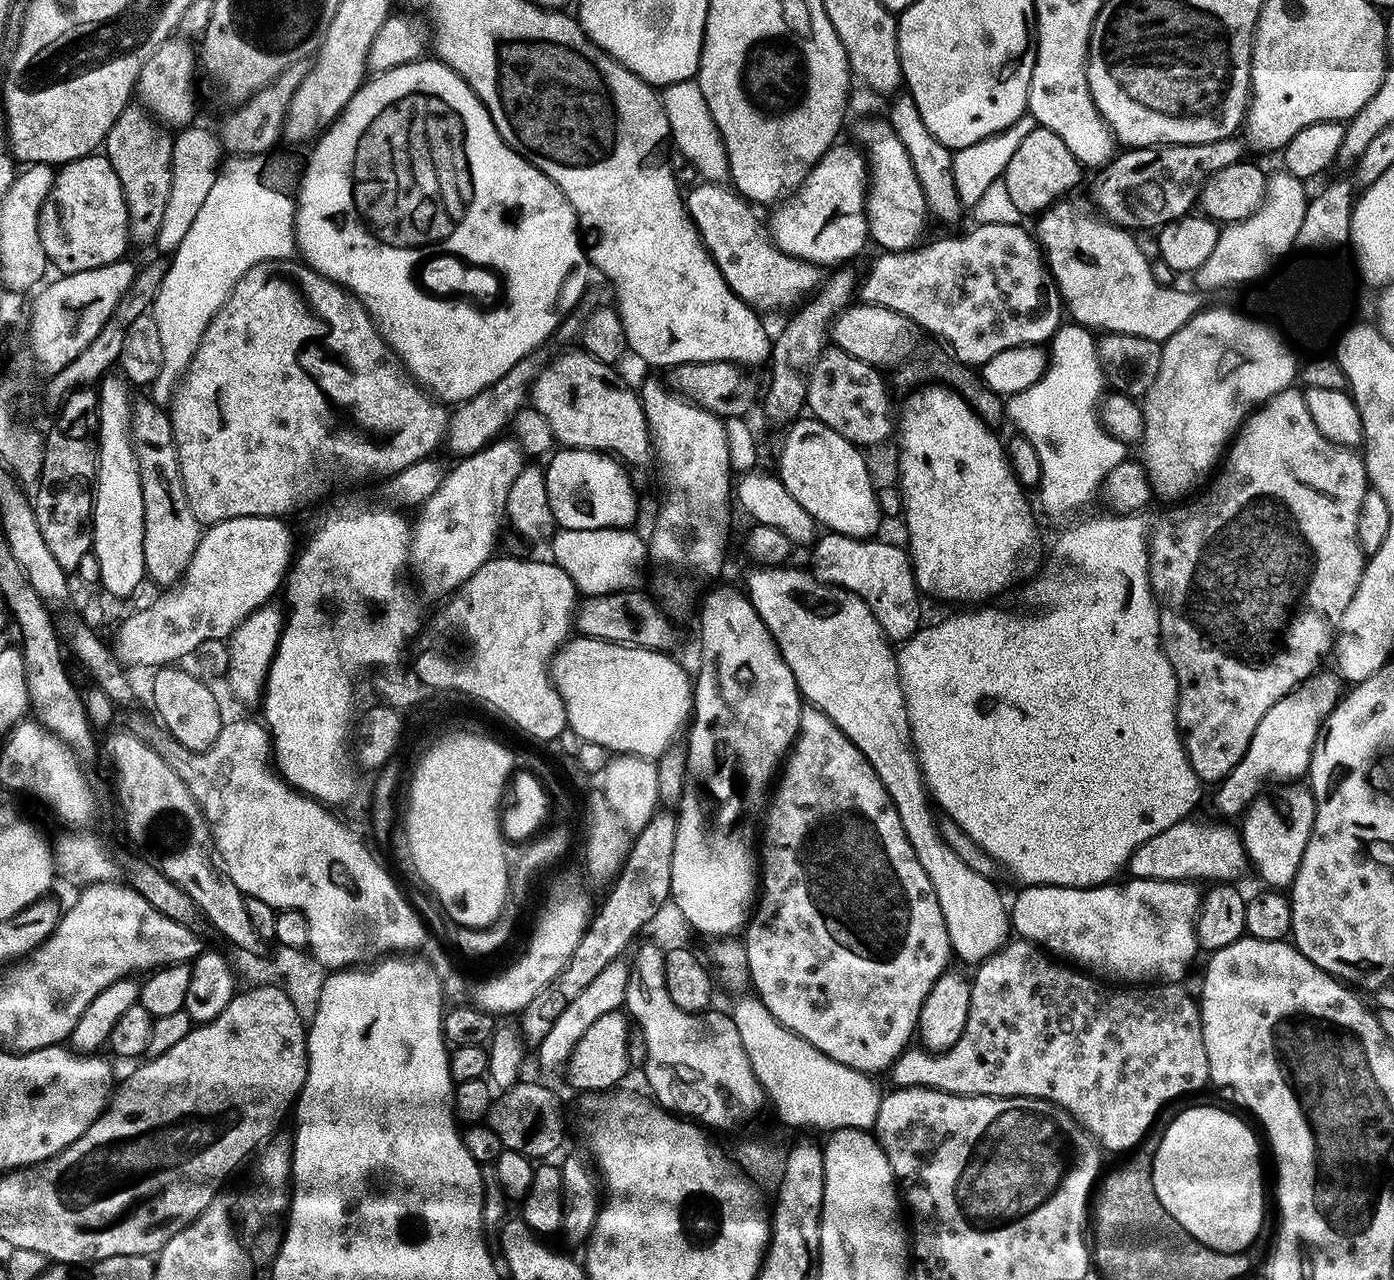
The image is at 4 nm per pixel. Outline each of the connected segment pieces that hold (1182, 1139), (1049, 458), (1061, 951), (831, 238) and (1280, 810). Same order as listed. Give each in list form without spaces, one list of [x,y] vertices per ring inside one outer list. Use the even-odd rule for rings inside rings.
[[[1188,1108],[1185,1112],[1178,1113],[1172,1121],[1167,1121],[1164,1137],[1154,1158],[1154,1190],[1158,1194],[1158,1202],[1162,1202],[1164,1209],[1186,1229],[1188,1235],[1219,1252],[1239,1253],[1259,1234],[1260,1227],[1264,1224],[1264,1180],[1260,1177],[1260,1144],[1256,1141],[1255,1134],[1234,1113],[1227,1112],[1224,1108]]]
[[[1068,322],[1056,331],[1050,341],[1050,359],[1043,378],[1018,395],[1007,397],[1008,416],[1016,423],[1015,431],[1025,436],[1034,450],[1038,450],[1041,478],[1038,493],[1048,512],[1072,512],[1082,507],[1095,492],[1097,495],[1101,491],[1104,479],[1112,473],[1114,466],[1126,459],[1126,445],[1107,432],[1098,415],[1106,392],[1104,388],[1106,381],[1100,359],[1096,357],[1093,333],[1075,322]]]
[[[1125,879],[1125,884],[1121,882],[1109,882],[1094,888],[1059,888],[1053,884],[1029,884],[1021,887],[1020,893],[1013,900],[1010,900],[1010,928],[1019,939],[1029,940],[1031,944],[1037,944],[1042,949],[1047,949],[1053,957],[1063,958],[1073,965],[1084,970],[1091,970],[1097,977],[1111,978],[1116,982],[1140,982],[1145,976],[1148,982],[1180,982],[1185,978],[1188,967],[1192,964],[1192,959],[1198,953],[1196,943],[1196,913],[1200,910],[1202,892],[1195,883],[1187,880],[1134,880]]]
[[[837,142],[820,157],[820,163],[814,165],[811,170],[808,171],[806,179],[800,183],[799,188],[795,189],[783,202],[777,203],[775,207],[771,209],[772,212],[772,228],[770,224],[770,235],[772,242],[776,244],[783,252],[790,254],[791,256],[797,256],[800,260],[806,260],[809,264],[815,264],[817,266],[825,266],[824,264],[832,264],[830,266],[840,266],[845,262],[848,262],[851,256],[856,256],[864,248],[864,243],[869,243],[870,237],[868,235],[868,213],[866,211],[866,181],[870,175],[866,167],[866,157],[859,147],[853,146],[851,143],[843,144],[843,142]]]
[[[1288,786],[1276,796],[1276,804],[1267,794],[1261,794],[1249,804],[1242,817],[1242,839],[1251,867],[1272,890],[1287,889],[1298,874],[1306,842],[1316,821],[1316,799],[1307,786]]]

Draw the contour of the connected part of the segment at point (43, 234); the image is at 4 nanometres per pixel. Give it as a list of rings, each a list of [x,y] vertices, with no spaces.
[[[103,154],[83,156],[55,169],[48,197],[40,207],[38,230],[48,263],[60,274],[94,270],[115,260],[125,259],[128,238],[128,215],[122,194],[122,182],[114,174]]]

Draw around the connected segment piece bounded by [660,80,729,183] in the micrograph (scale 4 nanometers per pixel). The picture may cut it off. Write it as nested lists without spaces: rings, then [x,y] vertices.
[[[695,81],[667,85],[661,93],[661,103],[667,115],[669,135],[675,149],[696,167],[697,175],[709,183],[723,183],[729,179],[728,156],[720,132]]]

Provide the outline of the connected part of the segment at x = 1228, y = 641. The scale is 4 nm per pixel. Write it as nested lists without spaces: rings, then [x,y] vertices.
[[[1289,386],[1277,396],[1270,397],[1241,424],[1207,487],[1187,502],[1165,507],[1168,509],[1157,518],[1156,525],[1151,525],[1148,533],[1148,581],[1160,609],[1160,645],[1176,675],[1176,724],[1180,727],[1180,739],[1184,742],[1190,766],[1205,785],[1219,784],[1230,770],[1234,770],[1234,766],[1238,766],[1238,762],[1242,762],[1258,722],[1266,718],[1266,710],[1299,688],[1317,671],[1320,659],[1333,651],[1340,619],[1342,614],[1346,614],[1346,606],[1350,606],[1350,598],[1354,598],[1364,573],[1366,557],[1358,542],[1358,514],[1362,510],[1362,498],[1366,498],[1369,490],[1370,481],[1363,455],[1356,448],[1348,448],[1326,438],[1326,434],[1314,426],[1314,418],[1310,418],[1301,389]]]

